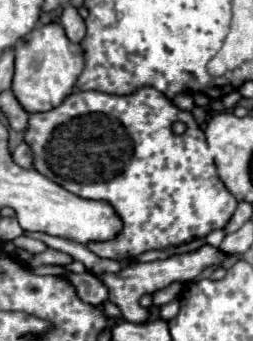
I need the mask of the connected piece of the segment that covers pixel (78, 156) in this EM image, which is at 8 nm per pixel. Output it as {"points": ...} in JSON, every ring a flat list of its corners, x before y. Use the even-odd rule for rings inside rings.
{"points":[[141,88,129,96,81,90,73,92,65,102,61,102,61,106,29,116,25,142,33,150,33,166,37,172,81,198,109,202,121,216,123,232,115,240,87,244,87,248,101,258,123,260,147,250,163,250,167,246,183,244,197,236,205,238,211,230,225,228,237,208,237,200,227,192,217,176,205,134,197,126,193,114,179,110,155,88],[177,120,187,126,181,136,175,136,171,130,171,124]]}

